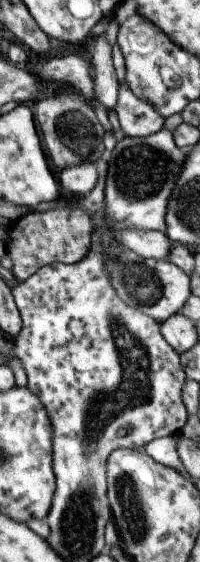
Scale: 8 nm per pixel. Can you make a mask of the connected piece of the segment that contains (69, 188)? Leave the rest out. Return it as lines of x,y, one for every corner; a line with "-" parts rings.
83,163
75,165
59,172
58,186
65,194
75,194
75,196
85,196
89,193
97,182
97,172
94,164

